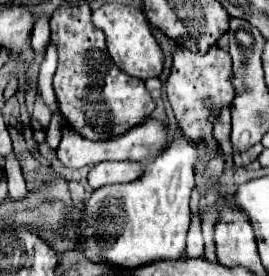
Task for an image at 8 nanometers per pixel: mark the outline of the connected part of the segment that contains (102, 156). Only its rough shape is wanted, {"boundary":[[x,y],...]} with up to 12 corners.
{"boundary":[[146,119],[130,131],[92,141],[62,125],[56,149],[66,167],[102,161],[148,161],[168,141],[166,127]]}

